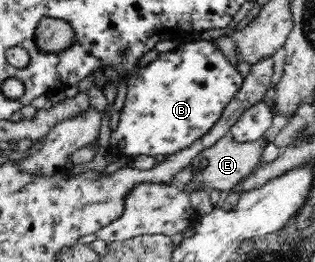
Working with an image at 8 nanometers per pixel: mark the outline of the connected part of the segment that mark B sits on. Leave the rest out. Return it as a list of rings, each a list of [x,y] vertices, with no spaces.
[[[215,40],[189,41],[161,53],[128,78],[126,101],[119,126],[111,134],[111,148],[127,157],[175,155],[215,127],[244,78]]]

